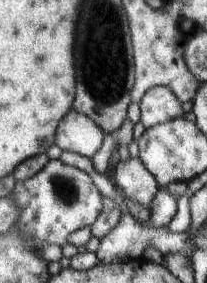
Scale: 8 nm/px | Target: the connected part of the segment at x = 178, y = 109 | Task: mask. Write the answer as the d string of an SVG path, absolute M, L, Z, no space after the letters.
M164 86L149 89L140 100L139 106L139 122L145 128L169 122L185 114L181 101Z

